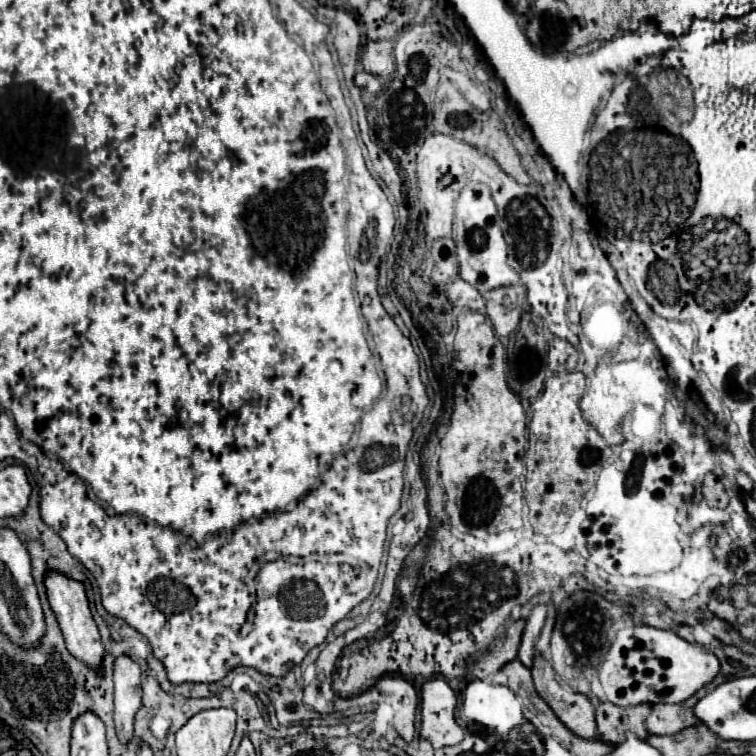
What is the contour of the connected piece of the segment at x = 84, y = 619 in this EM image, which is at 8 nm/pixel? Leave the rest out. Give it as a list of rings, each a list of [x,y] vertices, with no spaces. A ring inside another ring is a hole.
[[[48,574],[48,582],[44,582],[48,586],[48,602],[56,614],[56,620],[62,628],[64,640],[66,640],[66,648],[68,652],[78,658],[80,662],[84,662],[88,668],[92,668],[94,672],[102,674],[102,658],[104,658],[104,646],[100,642],[100,632],[96,628],[96,622],[90,614],[90,606],[84,594],[84,586],[76,580],[64,578],[62,574]]]

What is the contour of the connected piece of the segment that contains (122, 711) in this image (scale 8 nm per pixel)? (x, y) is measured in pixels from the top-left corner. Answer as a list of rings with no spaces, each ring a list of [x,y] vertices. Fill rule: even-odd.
[[[128,656],[116,658],[114,666],[114,722],[118,740],[128,744],[134,736],[134,716],[142,708],[140,666]]]

